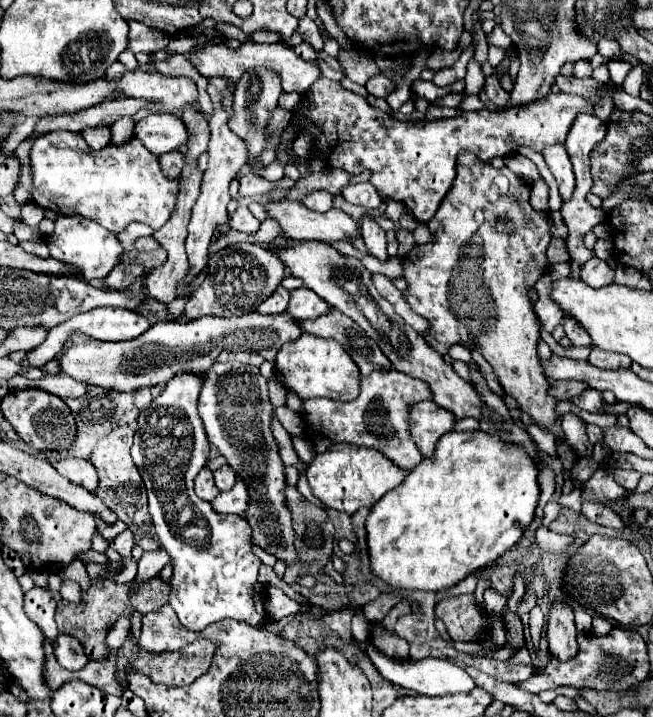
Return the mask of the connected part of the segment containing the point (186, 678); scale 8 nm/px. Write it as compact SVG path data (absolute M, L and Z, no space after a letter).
M201 638L195 640L191 644L187 644L181 652L147 652L143 650L139 644L125 644L121 646L115 654L117 654L117 664L115 664L115 680L127 688L127 666L131 664L131 668L139 674L145 674L147 678L151 678L157 684L167 684L167 686L189 686L193 684L199 676L203 676L209 668L211 668L211 660L213 654L217 650L217 644Z

